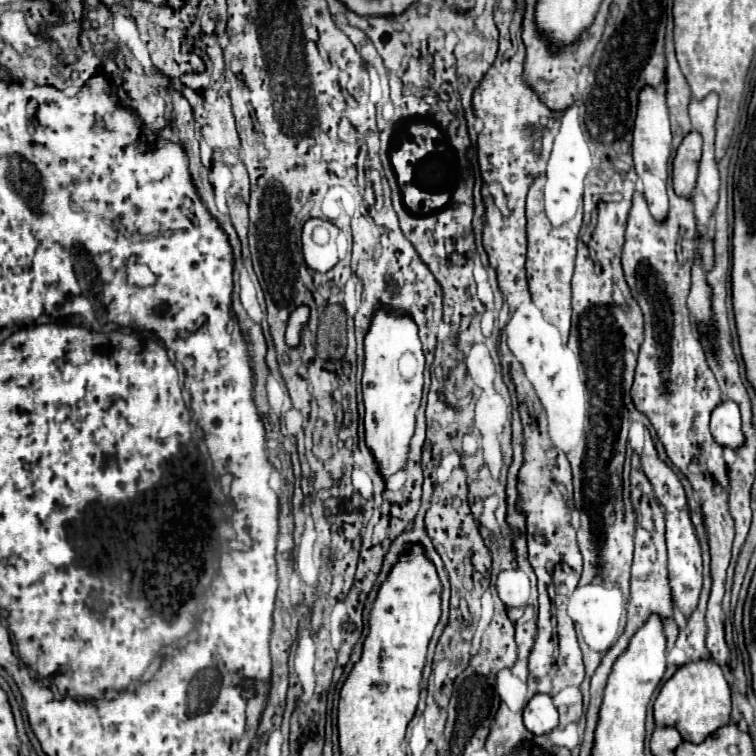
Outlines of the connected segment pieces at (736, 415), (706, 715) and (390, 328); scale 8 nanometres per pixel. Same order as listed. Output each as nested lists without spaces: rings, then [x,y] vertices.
[[[722,402],[714,412],[712,412],[712,436],[714,440],[724,446],[724,448],[732,448],[738,450],[740,446],[744,446],[746,438],[742,432],[742,418],[740,418],[740,408],[736,402]]]
[[[714,660],[688,662],[660,688],[654,702],[656,726],[676,728],[688,742],[704,742],[716,728],[730,722],[730,686]]]
[[[384,304],[374,308],[370,328],[364,338],[364,428],[366,444],[378,460],[380,474],[388,478],[406,464],[408,442],[414,434],[414,420],[422,400],[424,386],[424,352],[418,336],[418,326],[410,314],[398,312]]]

